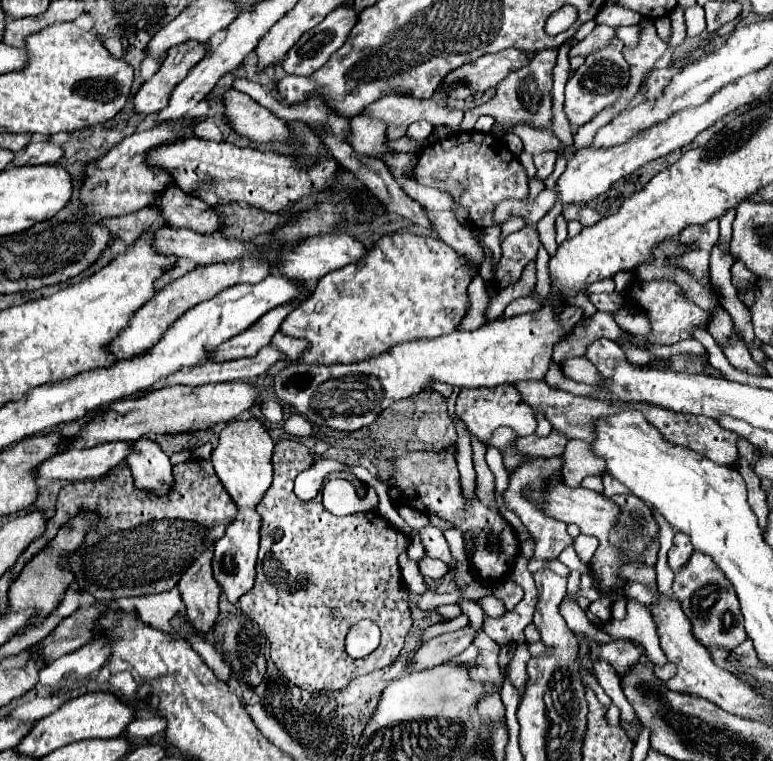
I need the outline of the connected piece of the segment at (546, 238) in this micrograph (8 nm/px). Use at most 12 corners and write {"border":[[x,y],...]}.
{"border":[[562,204],[536,225],[550,257],[556,253],[554,223],[562,215]]}

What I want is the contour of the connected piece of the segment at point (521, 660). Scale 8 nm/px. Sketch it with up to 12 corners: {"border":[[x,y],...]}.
{"border":[[526,643],[517,645],[508,667],[508,679],[522,693],[526,663],[531,655]]}

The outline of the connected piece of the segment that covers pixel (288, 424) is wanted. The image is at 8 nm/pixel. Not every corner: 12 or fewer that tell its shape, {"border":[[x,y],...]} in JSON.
{"border":[[297,413],[283,427],[293,436],[313,435],[311,423]]}

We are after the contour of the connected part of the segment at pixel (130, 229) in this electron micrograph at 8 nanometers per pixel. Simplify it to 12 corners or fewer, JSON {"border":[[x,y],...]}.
{"border":[[146,207],[130,215],[110,217],[102,223],[132,245],[160,213]]}

